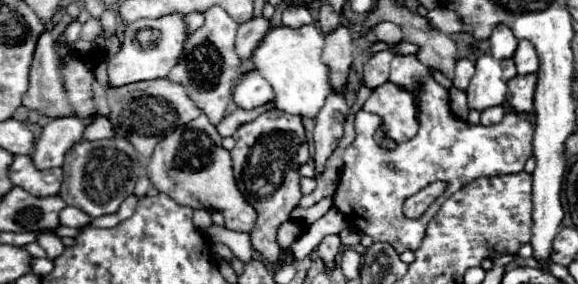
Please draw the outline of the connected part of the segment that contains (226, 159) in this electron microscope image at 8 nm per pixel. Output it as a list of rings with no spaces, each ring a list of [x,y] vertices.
[[[205,114],[163,138],[157,144],[151,160],[147,162],[145,172],[147,178],[151,180],[151,186],[157,188],[159,192],[165,192],[177,204],[221,212],[225,216],[225,226],[229,230],[235,232],[253,230],[257,212],[239,192],[233,176],[231,154],[221,146],[221,136],[215,130],[215,126],[209,124],[209,120],[205,120]]]

